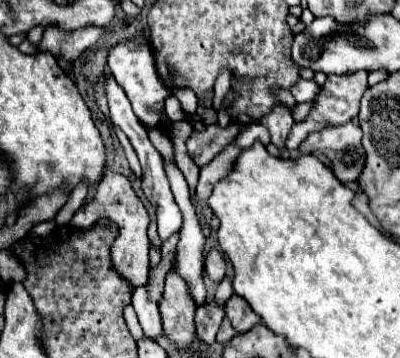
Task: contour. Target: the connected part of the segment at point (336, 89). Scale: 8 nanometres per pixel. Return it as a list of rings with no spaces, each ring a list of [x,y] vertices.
[[[355,71],[347,75],[327,75],[327,81],[321,85],[321,91],[313,101],[313,109],[309,111],[305,121],[293,125],[289,139],[287,139],[287,149],[295,151],[307,139],[309,133],[321,131],[323,127],[335,127],[335,125],[349,123],[359,113],[359,99],[363,97],[365,89],[367,89],[367,71]]]

